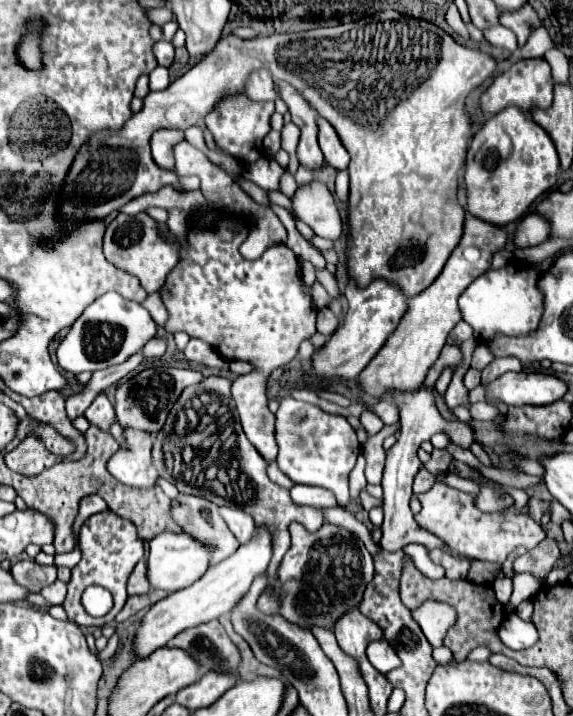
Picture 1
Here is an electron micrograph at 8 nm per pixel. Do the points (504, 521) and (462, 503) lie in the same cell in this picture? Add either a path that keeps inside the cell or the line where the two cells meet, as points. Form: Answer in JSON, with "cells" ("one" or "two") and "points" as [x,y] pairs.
{"cells":"one","points":[[480,529]]}

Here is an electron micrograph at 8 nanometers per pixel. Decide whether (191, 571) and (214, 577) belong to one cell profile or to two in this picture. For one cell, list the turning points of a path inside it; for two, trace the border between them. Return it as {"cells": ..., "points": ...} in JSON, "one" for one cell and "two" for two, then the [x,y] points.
{"cells":"two","points":[[169,593],[182,590],[194,584],[210,567]]}

